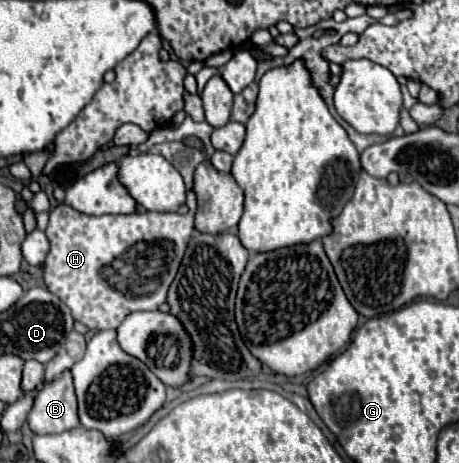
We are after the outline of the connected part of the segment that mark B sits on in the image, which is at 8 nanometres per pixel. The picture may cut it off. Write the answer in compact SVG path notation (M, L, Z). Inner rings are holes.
M69 370L39 386L27 424L35 434L57 434L79 426L77 398Z

